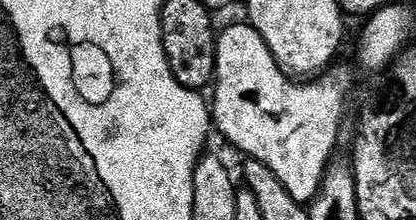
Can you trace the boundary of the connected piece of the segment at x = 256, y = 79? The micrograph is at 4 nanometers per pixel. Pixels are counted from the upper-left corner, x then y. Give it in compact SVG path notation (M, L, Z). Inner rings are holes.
M249 24L243 26L230 26L226 31L217 35L218 55L216 56L216 68L214 69L214 81L212 83L212 91L214 90L214 102L212 98L212 122L218 130L235 146L238 150L247 150L245 153L249 157L260 160L264 164L268 164L268 168L272 168L272 172L276 172L276 176L280 176L280 184L284 184L284 188L288 188L288 193L292 196L292 200L309 204L314 201L314 197L318 195L318 189L322 183L322 177L326 174L326 167L330 165L335 157L334 149L338 146L338 133L342 130L342 121L346 118L346 101L350 98L350 78L342 70L334 70L330 68L321 75L322 82L314 82L318 80L295 80L291 75L287 74L278 62L272 56L272 52L268 48L268 44L264 44L264 40L260 36L260 32L256 32L256 28Z

